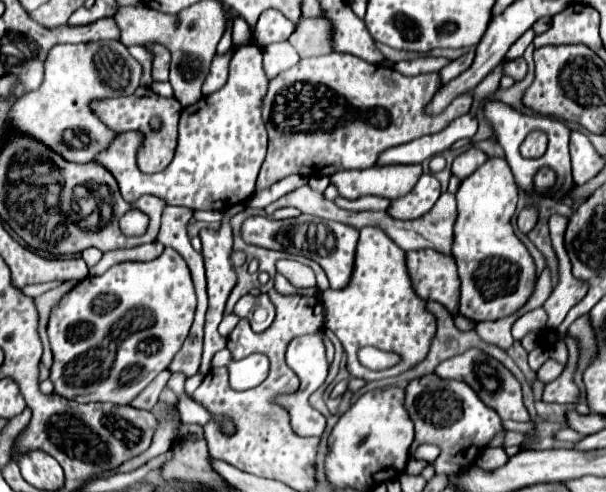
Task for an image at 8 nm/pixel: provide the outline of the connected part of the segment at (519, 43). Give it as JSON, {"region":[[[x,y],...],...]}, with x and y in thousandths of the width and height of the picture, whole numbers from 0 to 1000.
{"region":[[[880,59],[866,63],[866,67],[863,67],[863,71],[842,96],[840,104],[833,112],[833,120],[843,122],[861,116],[866,100],[870,100],[870,91],[880,83],[880,75],[883,75]]]}

